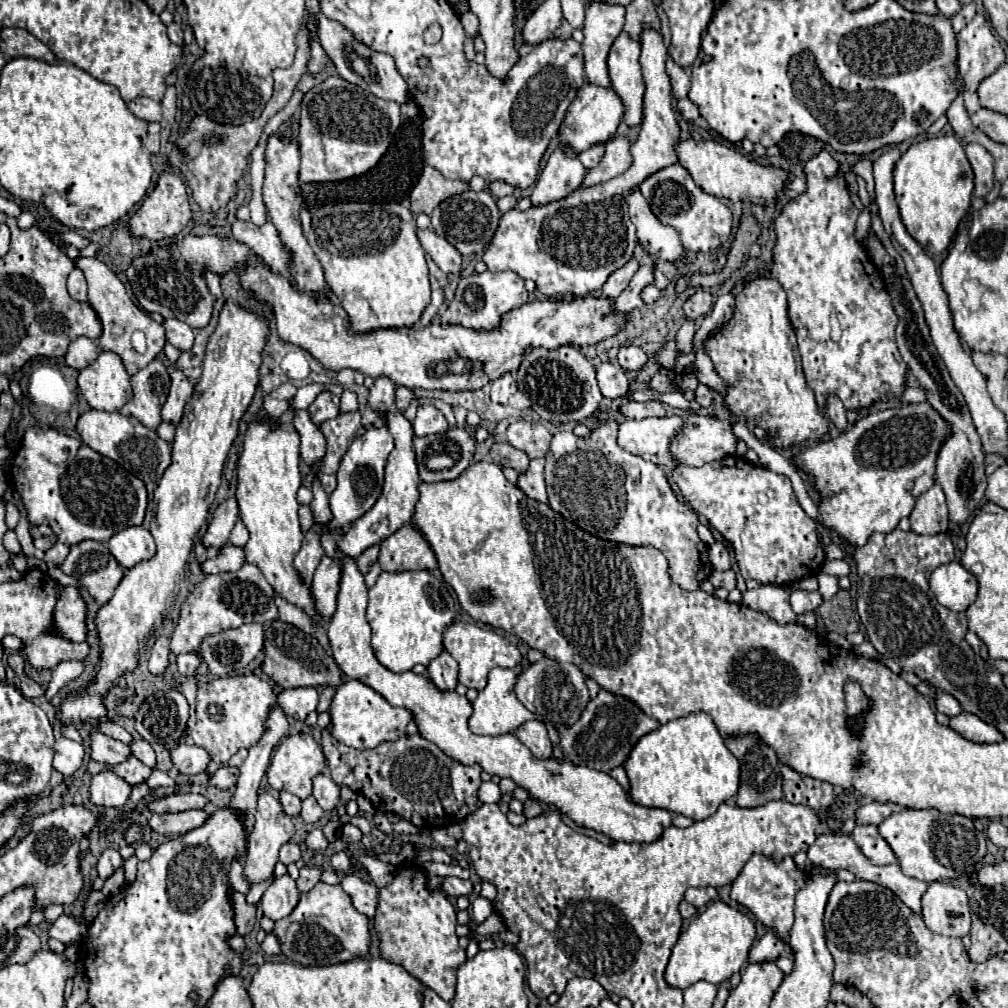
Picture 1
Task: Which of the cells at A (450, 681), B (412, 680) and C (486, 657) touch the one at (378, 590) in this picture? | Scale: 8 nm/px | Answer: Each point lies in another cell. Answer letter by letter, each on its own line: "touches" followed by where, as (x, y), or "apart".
A: touches (435, 657)
B: touches (366, 609)
C: touches (444, 631)

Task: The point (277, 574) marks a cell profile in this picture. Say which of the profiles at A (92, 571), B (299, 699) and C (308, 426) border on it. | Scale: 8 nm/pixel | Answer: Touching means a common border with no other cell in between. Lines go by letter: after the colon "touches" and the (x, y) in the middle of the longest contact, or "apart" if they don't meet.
A: apart
B: apart
C: touches (299, 444)

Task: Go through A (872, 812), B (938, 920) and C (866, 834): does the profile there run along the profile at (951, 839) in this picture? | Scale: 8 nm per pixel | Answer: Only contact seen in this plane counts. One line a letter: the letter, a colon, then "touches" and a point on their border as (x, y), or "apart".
A: touches (889, 815)
B: touches (939, 881)
C: touches (887, 844)

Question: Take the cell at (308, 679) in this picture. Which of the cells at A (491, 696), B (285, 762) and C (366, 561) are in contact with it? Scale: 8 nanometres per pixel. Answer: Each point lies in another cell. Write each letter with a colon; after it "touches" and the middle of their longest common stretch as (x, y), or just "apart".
A: apart
B: apart
C: apart

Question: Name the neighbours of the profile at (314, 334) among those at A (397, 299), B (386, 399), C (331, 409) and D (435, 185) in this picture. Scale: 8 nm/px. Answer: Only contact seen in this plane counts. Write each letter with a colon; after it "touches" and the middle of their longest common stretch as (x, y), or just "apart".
A: touches (374, 329)
B: touches (388, 378)
C: apart
D: apart

